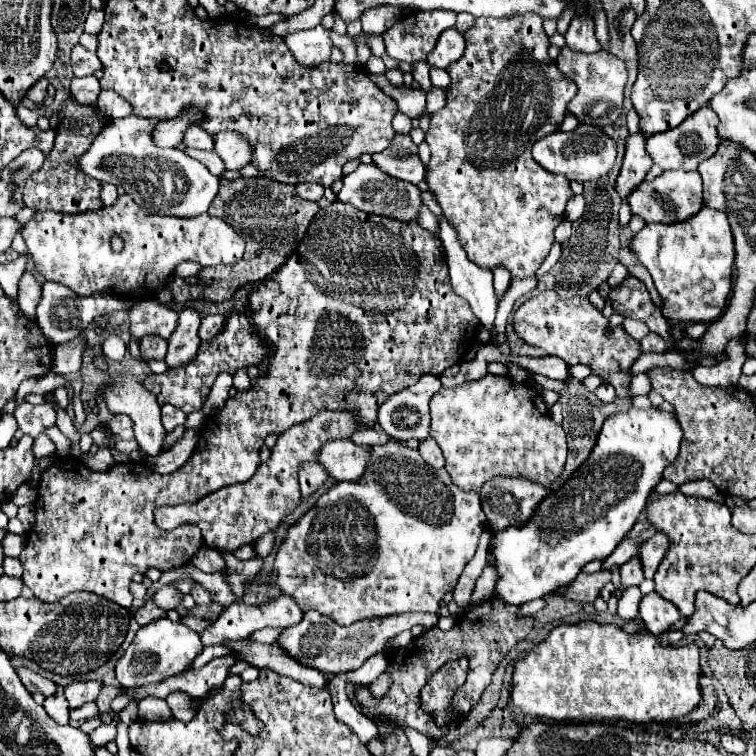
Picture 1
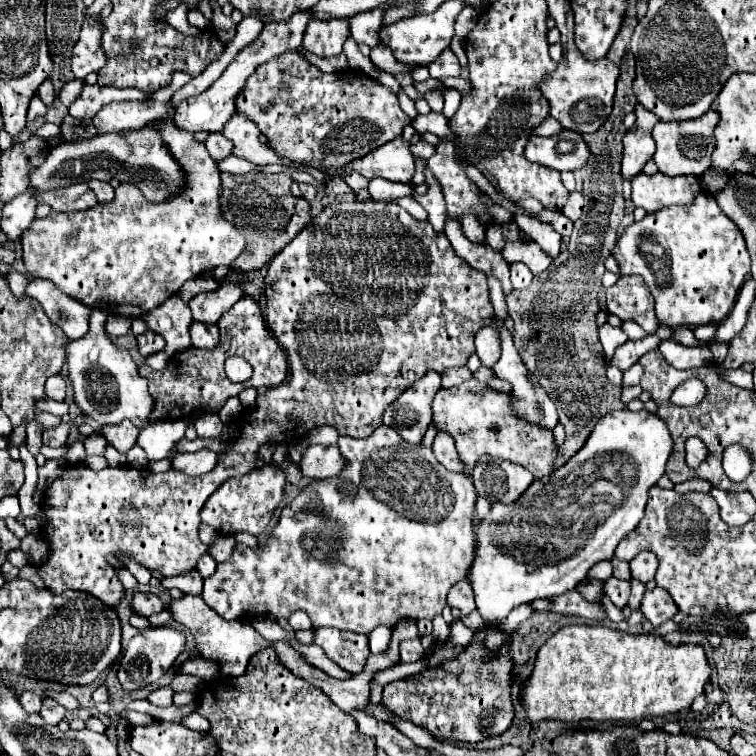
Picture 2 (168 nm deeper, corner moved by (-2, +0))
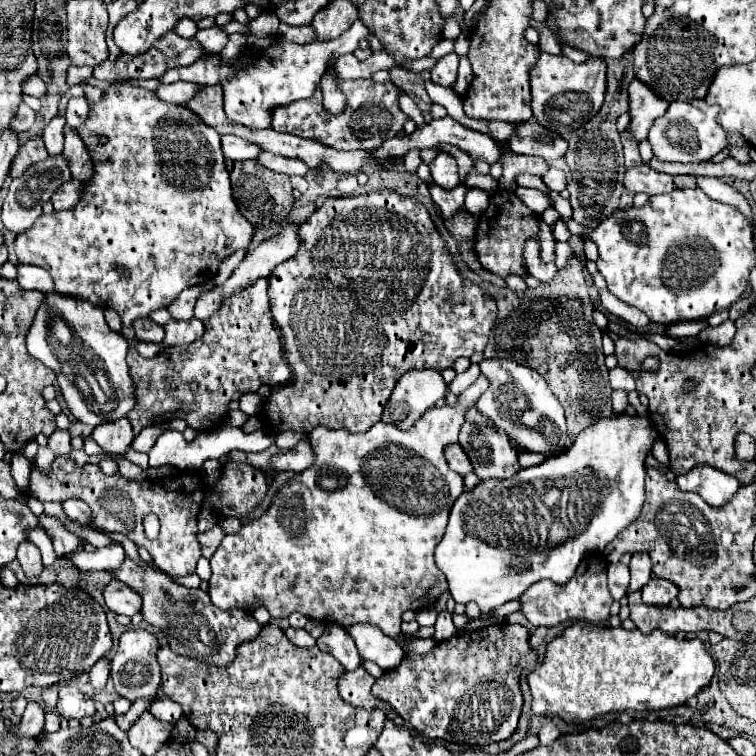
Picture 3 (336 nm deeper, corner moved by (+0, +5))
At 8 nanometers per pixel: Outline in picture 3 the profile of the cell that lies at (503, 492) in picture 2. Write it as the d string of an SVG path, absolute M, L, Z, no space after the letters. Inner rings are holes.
M464 422L458 442L468 454L480 480L510 478L522 470L518 464L518 452L510 444L510 438L498 430Z

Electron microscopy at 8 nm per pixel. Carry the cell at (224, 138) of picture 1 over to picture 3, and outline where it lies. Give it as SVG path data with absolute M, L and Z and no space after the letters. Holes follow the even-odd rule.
M356 20L350 30L346 30L340 38L332 40L332 42L310 42L310 44L282 44L292 43L286 42L280 38L276 38L274 46L268 48L268 50L260 50L260 52L254 52L254 64L250 64L246 70L242 72L232 72L230 70L230 64L220 64L220 54L214 54L212 58L206 58L202 56L198 62L194 62L192 66L184 66L184 68L176 68L176 70L168 70L162 78L160 78L160 84L172 84L172 82L178 82L178 80L186 80L186 82L198 82L198 84L222 84L224 86L224 112L228 116L228 120L236 122L236 124L244 124L248 128L270 128L272 124L272 110L274 106L278 104L290 104L290 102L296 102L300 98L310 98L320 82L320 74L324 74L326 70L326 64L328 64L328 58L336 58L336 56L344 56L344 54L350 54L358 48L358 42L362 38L370 38L372 36L372 30L368 30L368 26L364 26L364 22Z

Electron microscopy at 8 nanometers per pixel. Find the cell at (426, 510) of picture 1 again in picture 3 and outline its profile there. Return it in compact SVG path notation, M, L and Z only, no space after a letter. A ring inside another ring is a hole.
M480 374L478 380L468 390L464 390L460 394L458 404L454 408L450 408L450 406L432 408L412 426L412 430L406 430L406 432L402 432L400 428L394 428L392 424L384 424L384 422L376 422L364 434L350 434L344 430L328 430L324 426L312 430L310 440L312 440L312 446L316 452L316 464L312 468L300 472L298 476L294 476L290 482L286 482L276 492L268 512L262 518L254 520L252 524L244 524L242 530L234 536L224 536L222 544L214 552L214 556L210 560L212 578L208 580L208 586L210 586L208 594L212 598L212 604L220 606L222 610L242 608L242 610L250 610L250 612L254 612L256 608L262 606L270 612L272 618L288 618L292 612L300 612L306 618L320 620L320 622L336 622L342 626L354 626L360 622L368 622L368 624L378 626L392 640L396 640L402 646L404 654L412 654L412 652L414 654L428 654L436 646L436 642L434 640L420 640L420 638L416 638L416 640L406 638L404 632L400 630L400 618L402 618L402 612L406 612L410 608L416 612L416 610L422 610L426 606L432 606L444 592L448 592L448 580L444 578L444 574L440 574L440 570L436 570L434 550L436 550L440 538L444 536L444 530L448 524L448 510L452 510L452 502L456 502L456 498L464 492L464 478L448 468L442 450L448 442L458 440L460 426L464 424L464 412L476 402L476 398L480 398L480 394L484 394L484 390L488 390L488 380L484 378L484 374Z

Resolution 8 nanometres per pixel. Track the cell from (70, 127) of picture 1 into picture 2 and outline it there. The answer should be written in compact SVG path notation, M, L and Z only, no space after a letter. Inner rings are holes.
M84 183L70 185L58 191L48 191L48 193L38 191L38 201L50 205L54 211L82 211L98 203L96 195Z

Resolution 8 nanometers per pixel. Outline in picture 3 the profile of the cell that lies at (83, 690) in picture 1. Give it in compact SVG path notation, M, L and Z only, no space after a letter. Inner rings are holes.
M28 702L20 726L12 732L18 736L36 736L44 728L44 708L38 702Z

